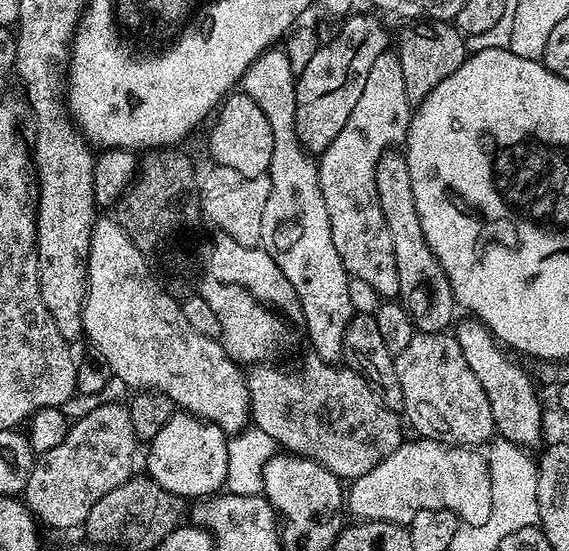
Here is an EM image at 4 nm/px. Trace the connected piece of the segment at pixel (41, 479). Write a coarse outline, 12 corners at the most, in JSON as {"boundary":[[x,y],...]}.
{"boundary":[[123,404],[73,420],[35,458],[22,500],[41,526],[83,526],[134,475]]}

